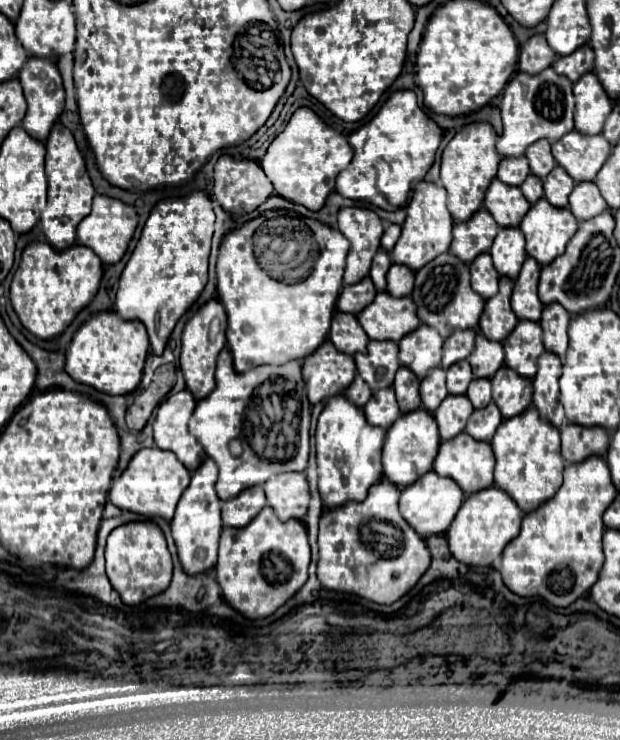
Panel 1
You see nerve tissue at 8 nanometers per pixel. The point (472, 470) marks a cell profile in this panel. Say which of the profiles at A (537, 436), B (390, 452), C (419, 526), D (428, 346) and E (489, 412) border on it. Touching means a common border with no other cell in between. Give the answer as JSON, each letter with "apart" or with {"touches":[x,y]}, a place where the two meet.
{"A":{"touches":[494,462]},"B":{"touches":[436,454]},"C":{"touches":[451,478]},"D":"apart","E":{"touches":[476,439]}}

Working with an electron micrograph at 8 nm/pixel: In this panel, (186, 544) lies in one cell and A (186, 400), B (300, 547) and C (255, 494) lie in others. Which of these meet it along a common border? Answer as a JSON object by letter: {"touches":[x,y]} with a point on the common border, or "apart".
{"A":{"touches":[200,465]},"B":{"touches":[217,547]},"C":{"touches":[220,513]}}

